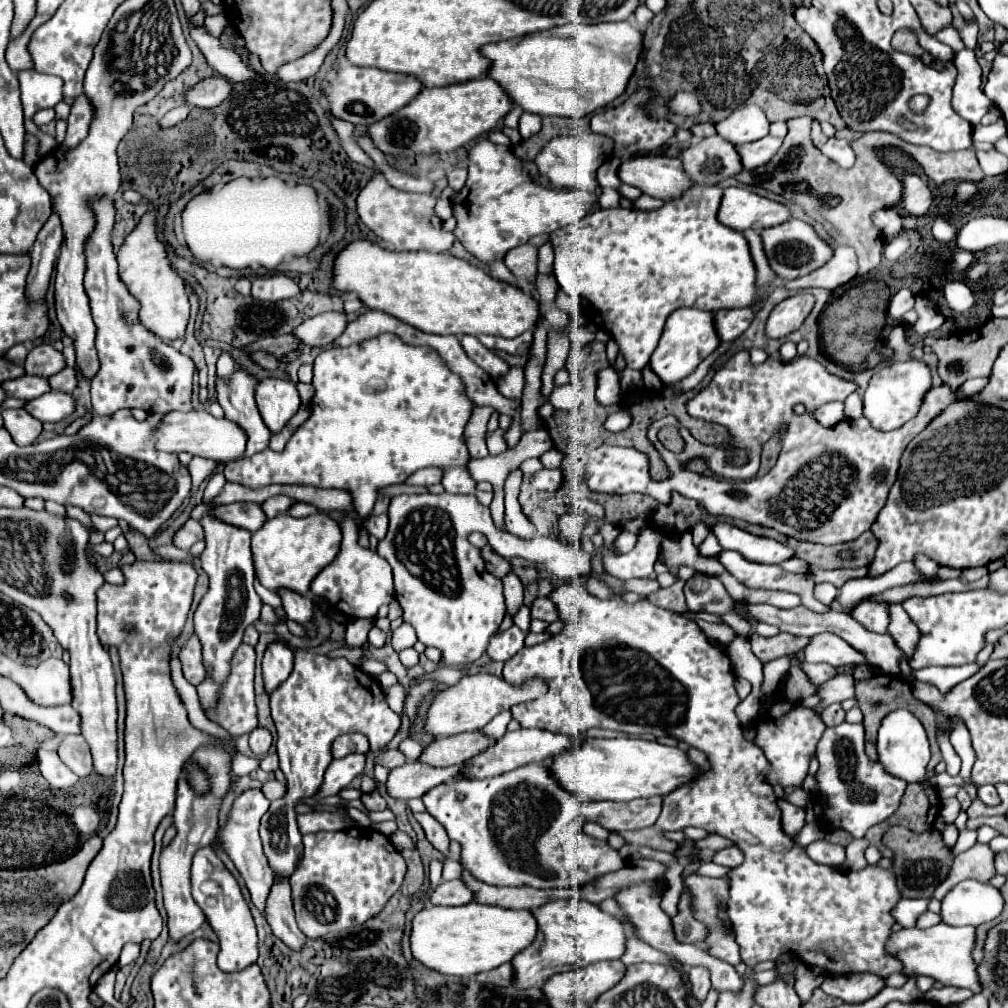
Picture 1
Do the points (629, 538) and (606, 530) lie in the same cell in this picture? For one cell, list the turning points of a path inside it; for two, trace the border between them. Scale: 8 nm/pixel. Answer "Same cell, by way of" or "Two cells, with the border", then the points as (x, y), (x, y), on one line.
Two cells, with the border (615, 552), (613, 543), (614, 541), (616, 541), (617, 536)

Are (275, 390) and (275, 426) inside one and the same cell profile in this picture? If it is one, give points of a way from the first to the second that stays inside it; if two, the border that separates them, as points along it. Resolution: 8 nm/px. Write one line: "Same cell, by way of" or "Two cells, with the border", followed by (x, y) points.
Same cell, by way of (275, 408)

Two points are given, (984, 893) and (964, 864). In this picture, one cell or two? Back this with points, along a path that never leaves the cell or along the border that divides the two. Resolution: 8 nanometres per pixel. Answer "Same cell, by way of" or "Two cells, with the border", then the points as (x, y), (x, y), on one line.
Two cells, with the border (941, 901), (955, 886), (957, 886), (957, 884), (960, 884), (965, 880), (975, 879), (981, 881), (982, 883), (989, 883)

